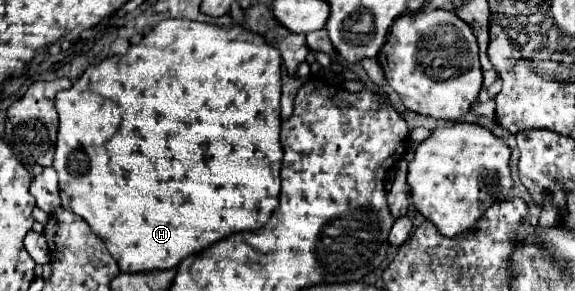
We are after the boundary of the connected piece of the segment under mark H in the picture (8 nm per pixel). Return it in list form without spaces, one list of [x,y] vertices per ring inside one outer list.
[[[165,19],[157,23],[153,31],[137,45],[131,45],[123,57],[113,55],[97,65],[87,67],[87,71],[71,85],[71,89],[57,93],[55,107],[59,113],[59,135],[53,167],[59,175],[61,205],[81,215],[91,225],[91,229],[105,241],[107,251],[113,255],[123,273],[173,269],[185,257],[203,251],[227,235],[261,229],[279,207],[279,169],[283,157],[283,147],[279,141],[279,99],[281,55],[277,55],[277,47],[269,47],[261,35],[253,35],[251,31],[245,31],[245,27],[237,25],[221,27],[189,19]]]

